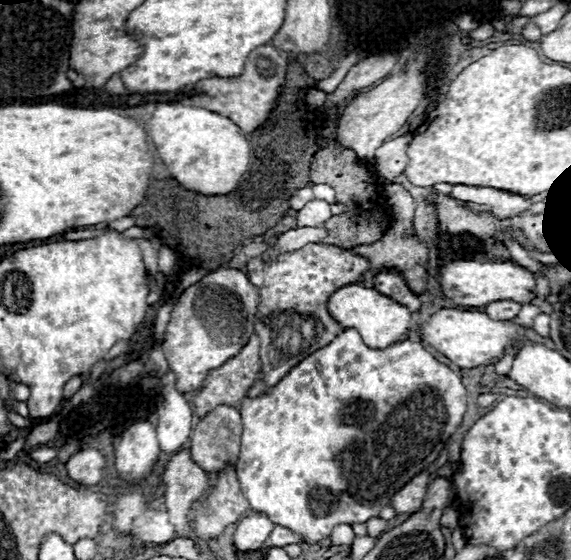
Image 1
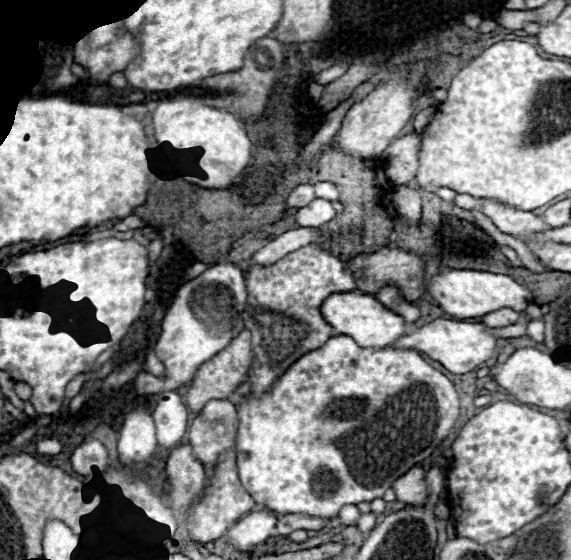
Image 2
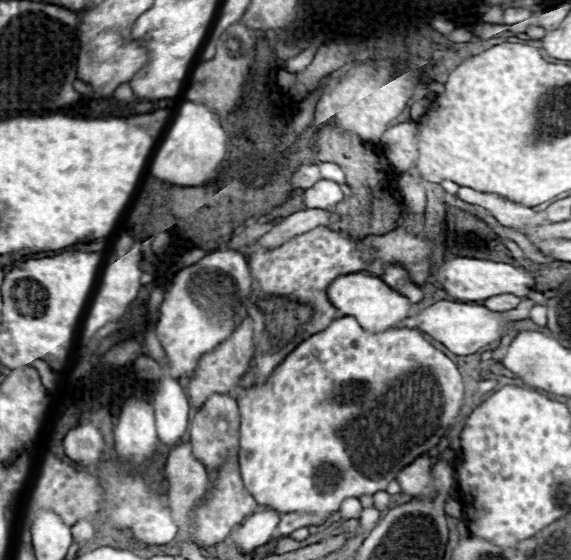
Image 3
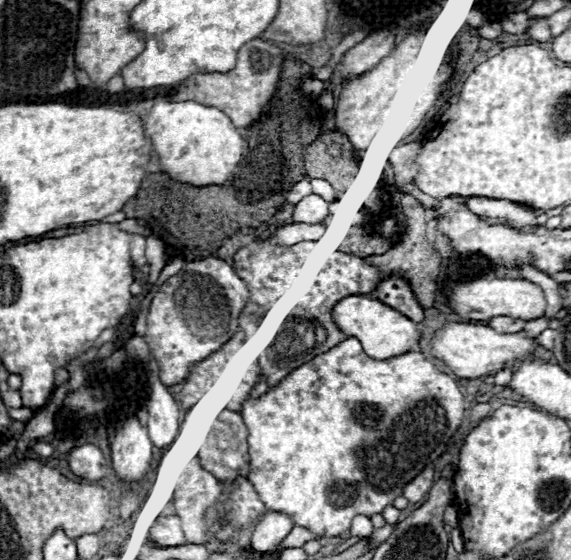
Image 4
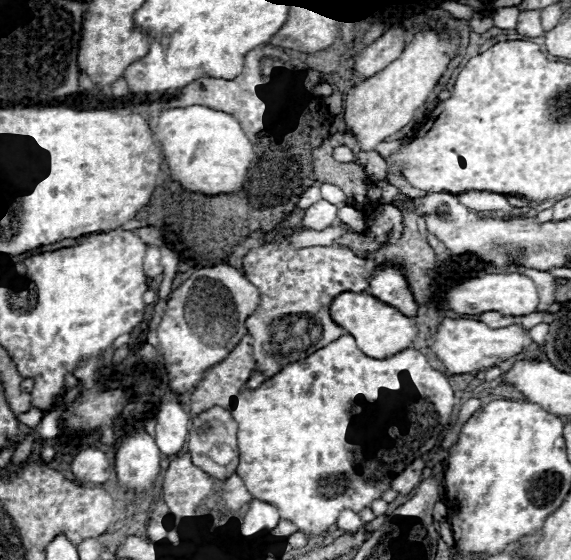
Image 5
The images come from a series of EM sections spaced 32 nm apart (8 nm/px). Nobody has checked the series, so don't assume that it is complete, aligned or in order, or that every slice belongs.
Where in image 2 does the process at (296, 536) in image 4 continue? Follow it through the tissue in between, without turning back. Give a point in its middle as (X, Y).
(291, 522)

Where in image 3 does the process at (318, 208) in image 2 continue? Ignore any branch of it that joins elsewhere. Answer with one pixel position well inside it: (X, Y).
(326, 195)

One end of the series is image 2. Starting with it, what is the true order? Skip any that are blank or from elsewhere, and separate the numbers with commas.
2, 3, 1, 4, 5

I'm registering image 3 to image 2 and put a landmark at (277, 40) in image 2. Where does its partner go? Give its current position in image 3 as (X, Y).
(246, 25)

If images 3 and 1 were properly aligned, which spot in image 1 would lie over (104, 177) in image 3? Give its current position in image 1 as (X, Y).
(94, 163)

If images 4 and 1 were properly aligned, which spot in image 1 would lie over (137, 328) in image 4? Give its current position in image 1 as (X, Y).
(155, 338)

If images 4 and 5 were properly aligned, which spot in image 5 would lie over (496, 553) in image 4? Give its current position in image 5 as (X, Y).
(488, 548)

